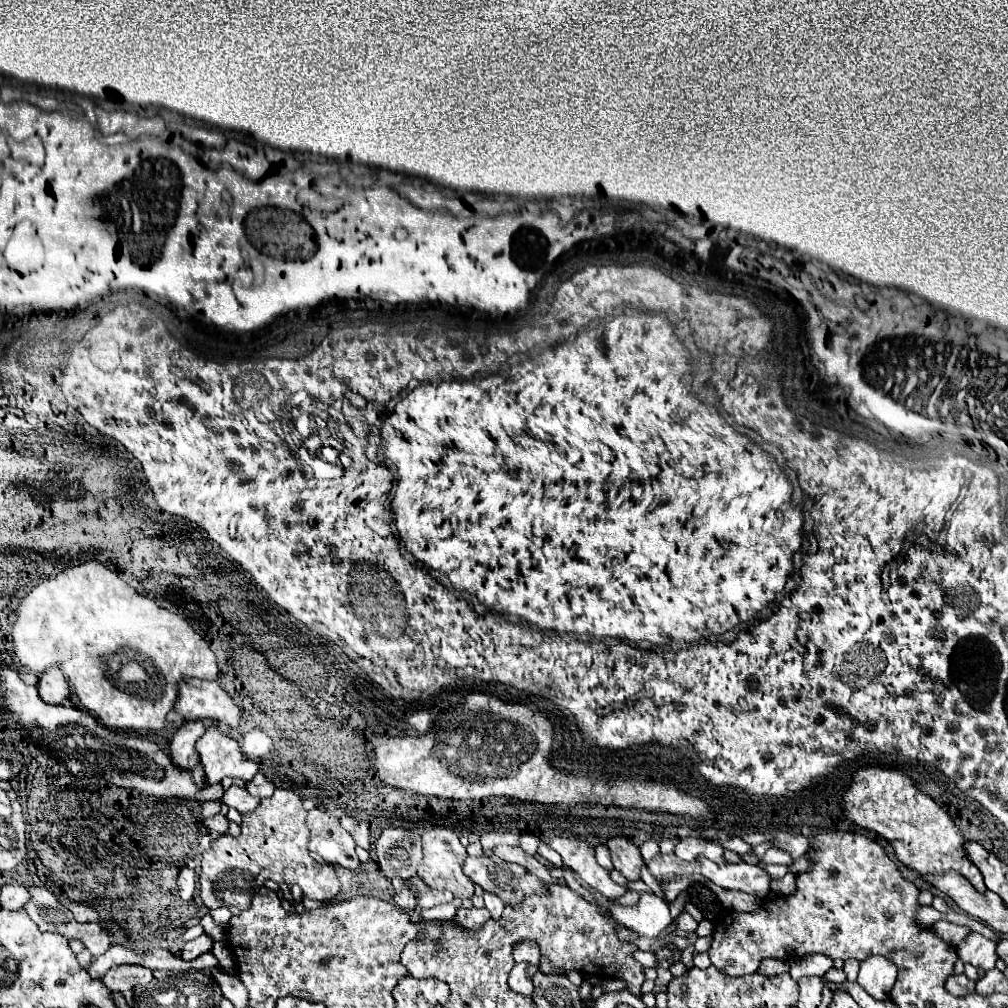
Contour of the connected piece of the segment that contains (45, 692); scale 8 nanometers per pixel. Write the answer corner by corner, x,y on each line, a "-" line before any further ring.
47,669
39,679
39,695
51,705
69,705
69,685
59,669

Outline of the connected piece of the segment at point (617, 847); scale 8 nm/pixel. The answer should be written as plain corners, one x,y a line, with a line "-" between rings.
613,837
607,841
607,847
611,851
611,859
615,869
627,879
627,881
637,881
639,871
643,867
643,857
639,853
639,847
629,843
623,837

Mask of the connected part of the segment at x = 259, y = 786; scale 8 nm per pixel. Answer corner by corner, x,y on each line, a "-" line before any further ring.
257,773
253,777
253,781
247,783
247,791
251,795
257,795
257,797
271,797
273,791
275,791
275,785
263,773

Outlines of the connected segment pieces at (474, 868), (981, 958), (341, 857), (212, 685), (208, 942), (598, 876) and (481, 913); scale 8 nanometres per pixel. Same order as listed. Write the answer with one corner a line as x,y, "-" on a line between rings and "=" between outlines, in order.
495,855
467,857
463,873
473,883
481,885
485,891
499,895
505,903
511,903
513,907
517,907
523,897
539,893
543,889
543,881
539,881
531,873
525,873
525,869
521,869
519,865
501,861
=
969,933
959,945
957,945
957,955
963,963
971,963
975,967
983,967
985,971
995,967
997,953
995,953
995,943
989,941
987,937
979,933
=
309,809
307,827
311,831
309,849
321,855
327,863
337,863
347,869
357,869
359,859
355,855
353,837
341,827
339,821
333,821
321,809
=
183,677
177,683
177,701
173,707
185,719
213,719
237,727
241,711
217,681
=
201,935
201,937
185,943
185,947
183,947
183,951
181,951
181,959
191,961
191,959
195,959
195,957
211,951
211,945
213,945
213,939
207,937
207,935
=
553,837
549,847
561,855
563,865
567,865
585,885
593,887
607,899
615,899
625,893
625,887
613,883
609,871
595,861
595,849
587,841
577,837
=
461,907
457,911
455,919
461,923
461,927
467,927
467,929
477,929
479,927
481,929
489,921
489,913
485,909
475,909
475,907
465,909
465,907

